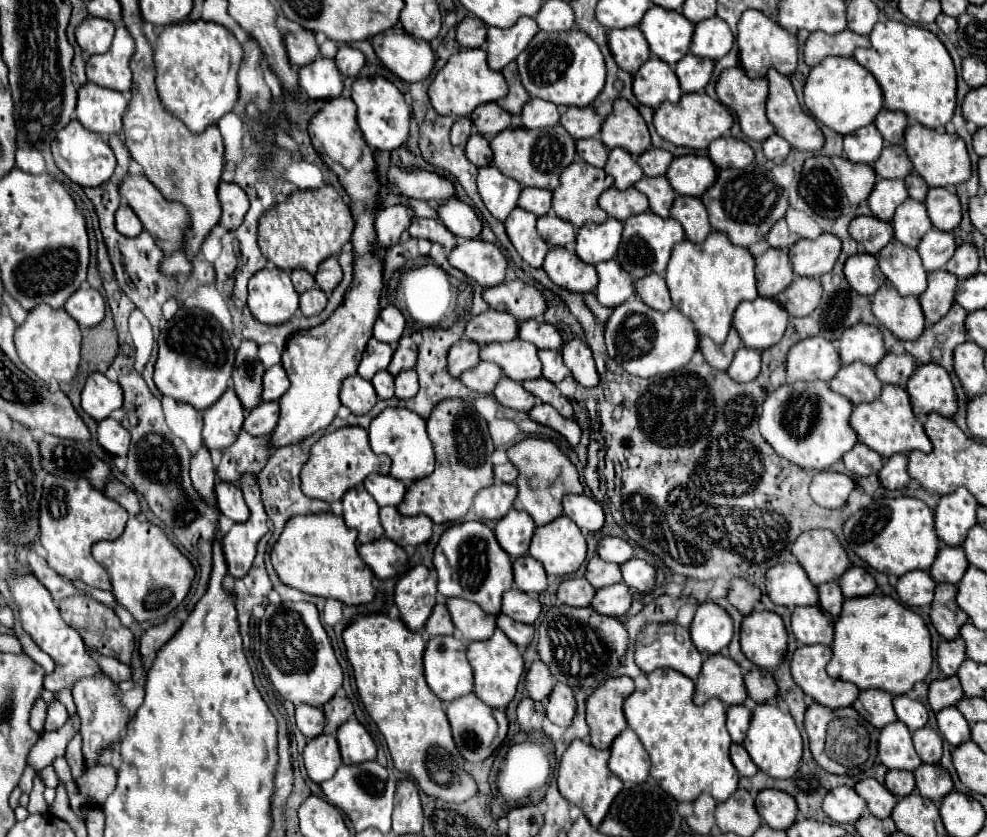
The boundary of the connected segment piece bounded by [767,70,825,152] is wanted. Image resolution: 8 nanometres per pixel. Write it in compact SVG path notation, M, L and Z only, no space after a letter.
M769 70L767 80L769 80L767 118L769 118L769 122L775 126L777 134L779 134L781 138L785 138L785 140L787 140L793 148L797 148L797 150L803 150L803 152L817 152L817 150L821 150L821 148L823 148L823 142L825 142L823 132L821 132L819 124L811 118L811 114L807 114L807 112L801 108L797 96L795 96L795 90L793 90L793 86L791 86L791 82L789 82L789 78L783 76L783 74L779 74L777 70Z

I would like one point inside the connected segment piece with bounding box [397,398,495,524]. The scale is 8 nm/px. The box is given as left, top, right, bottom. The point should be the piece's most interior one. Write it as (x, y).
(463, 446)

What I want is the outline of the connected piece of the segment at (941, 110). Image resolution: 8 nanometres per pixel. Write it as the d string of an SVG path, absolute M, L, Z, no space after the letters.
M897 20L877 22L869 34L871 48L855 50L853 58L879 82L887 110L901 110L927 128L945 128L951 122L957 100L957 72L943 42L929 30Z

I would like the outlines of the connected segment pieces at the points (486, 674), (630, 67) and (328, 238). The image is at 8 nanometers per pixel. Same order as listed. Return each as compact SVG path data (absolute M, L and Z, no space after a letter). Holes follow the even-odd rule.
M497 628L489 640L471 642L467 648L467 658L469 658L469 664L473 666L473 674L475 674L475 694L491 708L505 710L507 704L513 700L519 678L523 674L523 658L521 658L521 652L517 650L517 646Z
M631 26L631 30L609 30L607 44L619 68L631 74L635 74L639 66L651 58L647 40L637 26Z
M321 186L315 190L307 190L307 192L297 190L289 196L287 202L277 204L273 210L269 210L259 220L259 248L261 248L263 256L267 260L271 260L277 268L291 272L295 290L299 294L303 294L301 296L303 316L321 314L327 306L327 296L339 286L339 282L343 278L341 266L335 258L327 258L327 256L337 254L343 248L343 244L351 240L351 232L353 232L353 218L351 218L349 206L337 194L337 190L333 186ZM297 268L303 268L303 270L297 270ZM307 270L311 274L317 272L315 278ZM311 288L315 288L315 290L311 290Z

